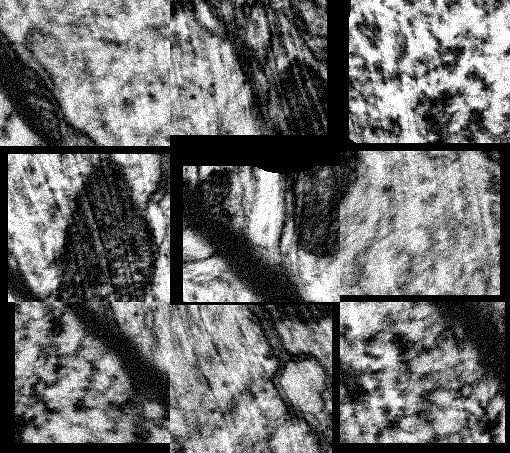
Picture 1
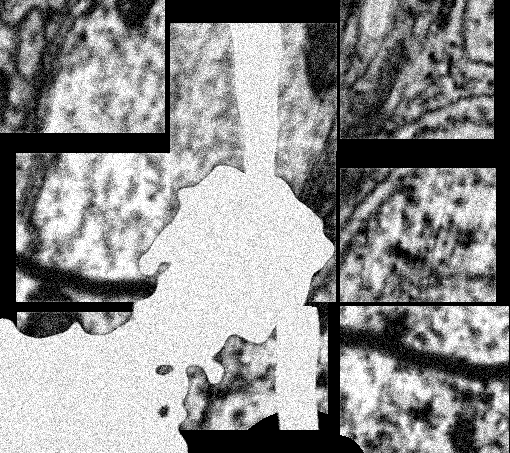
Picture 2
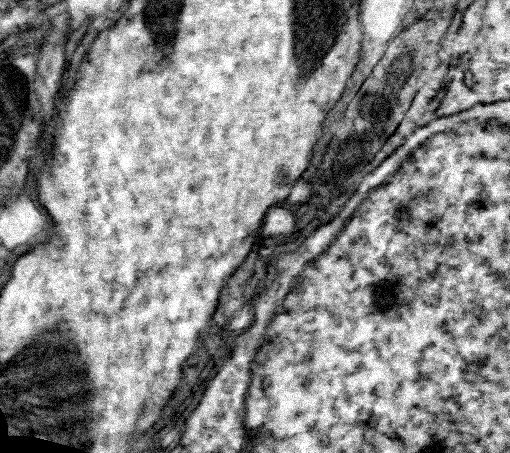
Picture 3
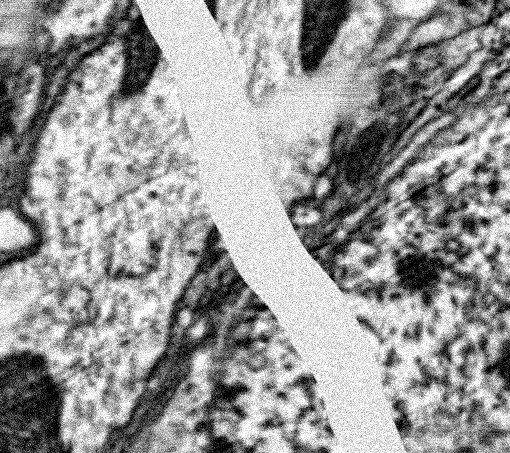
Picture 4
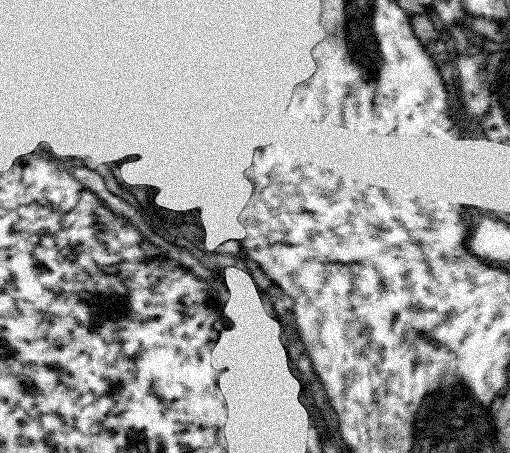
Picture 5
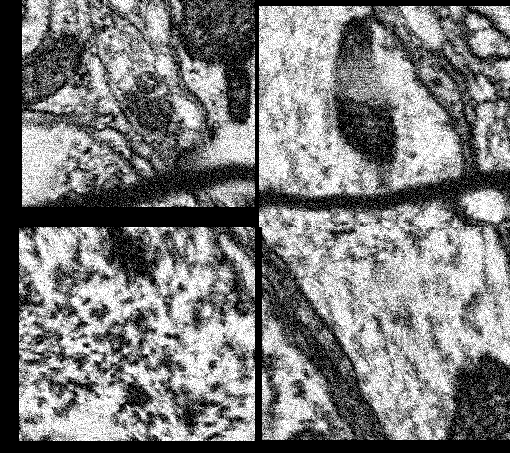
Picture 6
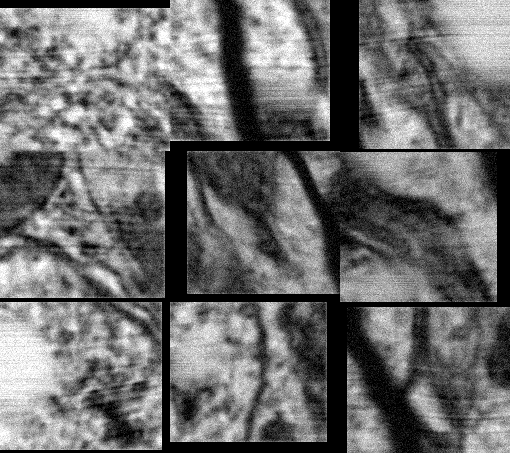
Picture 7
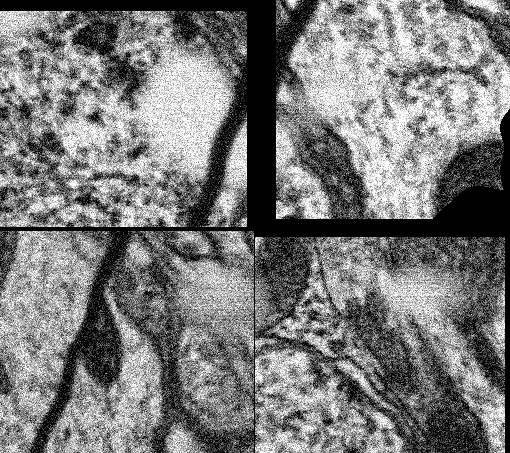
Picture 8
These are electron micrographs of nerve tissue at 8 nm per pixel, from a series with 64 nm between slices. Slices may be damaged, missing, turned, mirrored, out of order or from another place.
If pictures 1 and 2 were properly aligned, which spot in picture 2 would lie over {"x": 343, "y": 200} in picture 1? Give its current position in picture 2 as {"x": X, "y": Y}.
{"x": 310, "y": 63}

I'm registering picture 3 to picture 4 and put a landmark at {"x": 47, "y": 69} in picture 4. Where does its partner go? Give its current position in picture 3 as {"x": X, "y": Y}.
{"x": 65, "y": 52}

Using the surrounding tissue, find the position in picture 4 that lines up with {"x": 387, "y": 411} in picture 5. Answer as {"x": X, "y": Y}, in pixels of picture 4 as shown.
{"x": 82, "y": 396}

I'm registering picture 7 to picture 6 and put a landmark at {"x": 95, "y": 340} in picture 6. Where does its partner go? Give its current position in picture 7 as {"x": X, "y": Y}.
{"x": 94, "y": 75}

